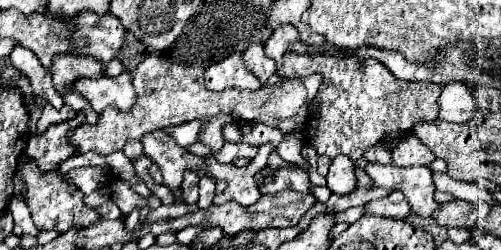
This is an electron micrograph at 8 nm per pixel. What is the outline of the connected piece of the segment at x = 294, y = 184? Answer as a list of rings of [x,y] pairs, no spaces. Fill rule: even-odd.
[[[282,167],[282,169],[274,175],[272,185],[264,185],[264,177],[266,177],[266,175],[268,175],[268,173],[258,175],[258,183],[260,183],[260,191],[262,191],[262,193],[280,193],[280,191],[286,191],[286,189],[300,191],[300,193],[310,193],[310,189],[312,189],[312,183],[310,183],[310,179],[308,179],[308,173],[302,171],[302,169],[288,169],[288,167]]]

